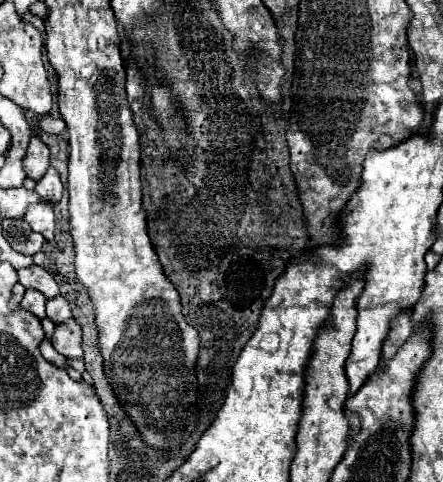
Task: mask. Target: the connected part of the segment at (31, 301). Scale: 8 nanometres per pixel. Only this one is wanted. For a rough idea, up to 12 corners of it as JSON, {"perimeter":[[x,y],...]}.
{"perimeter":[[26,290],[22,308],[42,320],[46,298],[38,290]]}

